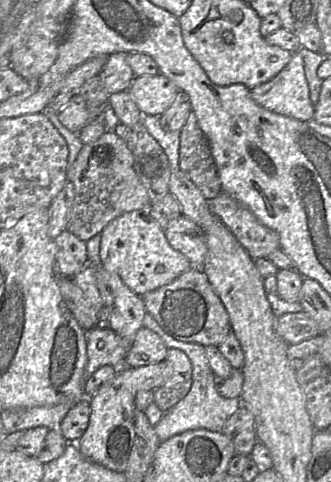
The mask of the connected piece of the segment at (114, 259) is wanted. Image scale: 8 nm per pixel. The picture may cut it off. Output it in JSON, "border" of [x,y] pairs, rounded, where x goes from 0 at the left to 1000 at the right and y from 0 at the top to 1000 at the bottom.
{"border":[[[447,434],[372,442],[329,461],[305,481],[305,550],[356,568],[372,587],[420,614],[517,587],[583,552],[508,504],[495,477]]]}

